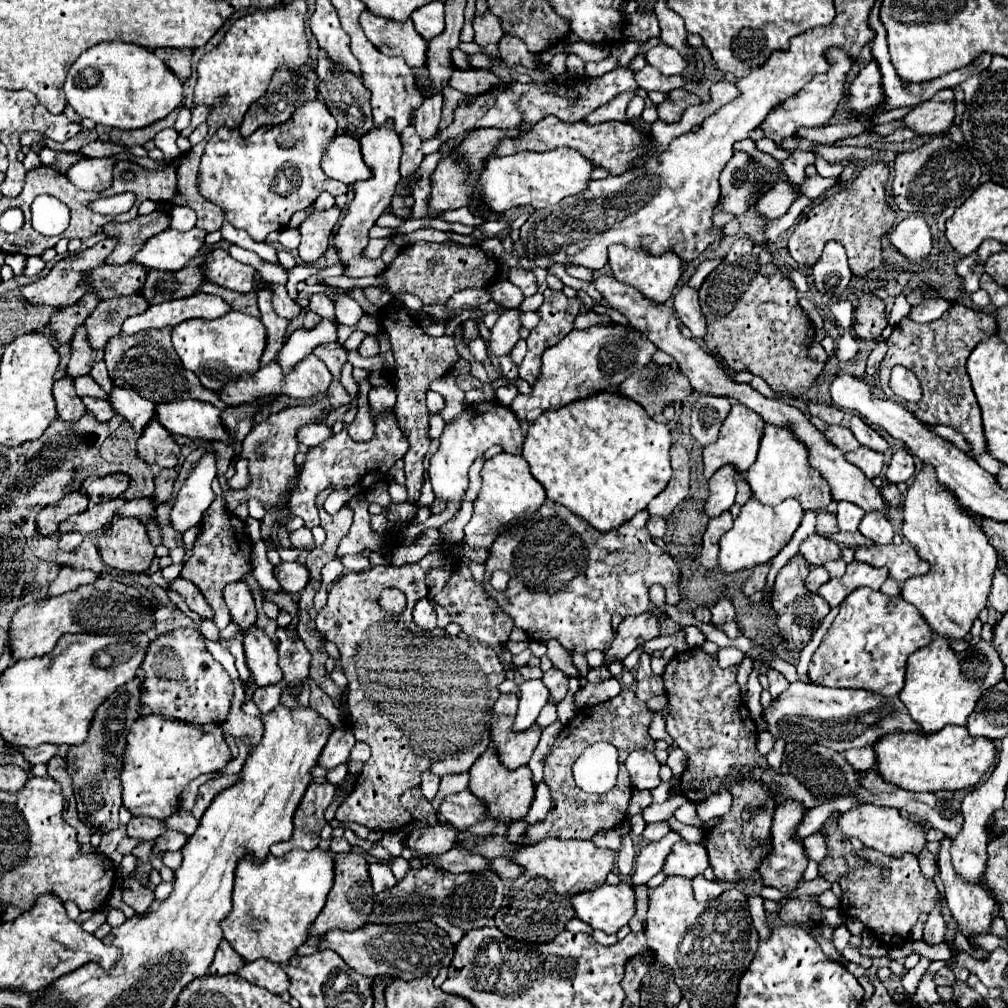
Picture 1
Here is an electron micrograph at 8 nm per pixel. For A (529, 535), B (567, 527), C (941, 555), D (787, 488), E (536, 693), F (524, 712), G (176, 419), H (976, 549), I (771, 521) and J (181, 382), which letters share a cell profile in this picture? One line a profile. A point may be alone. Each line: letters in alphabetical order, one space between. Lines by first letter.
A B
C H
D
E F
G
I
J

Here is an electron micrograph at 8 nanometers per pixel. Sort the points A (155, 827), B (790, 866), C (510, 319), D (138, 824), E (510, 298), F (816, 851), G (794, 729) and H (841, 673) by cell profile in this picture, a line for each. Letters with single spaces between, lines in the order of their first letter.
A D
B
C
E
F
G
H

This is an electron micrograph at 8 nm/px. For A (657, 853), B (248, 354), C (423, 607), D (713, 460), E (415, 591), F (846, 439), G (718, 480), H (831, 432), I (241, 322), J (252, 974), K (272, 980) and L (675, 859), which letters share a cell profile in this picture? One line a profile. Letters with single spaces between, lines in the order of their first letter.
A
B I
C
D
E
F H
G
J K
L

